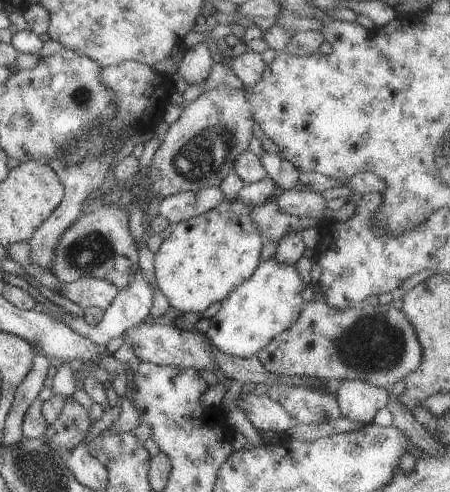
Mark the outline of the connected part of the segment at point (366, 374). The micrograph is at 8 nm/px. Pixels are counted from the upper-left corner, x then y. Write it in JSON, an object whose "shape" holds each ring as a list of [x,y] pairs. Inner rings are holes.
{"shape":[[[324,299],[304,302],[296,321],[282,333],[272,337],[264,349],[257,355],[264,369],[277,376],[300,376],[310,380],[325,381],[336,385],[344,379],[362,379],[376,387],[390,391],[398,381],[414,373],[422,361],[422,346],[418,336],[405,316],[403,309],[396,309],[392,304],[371,305],[359,300],[346,309],[330,307]]]}

